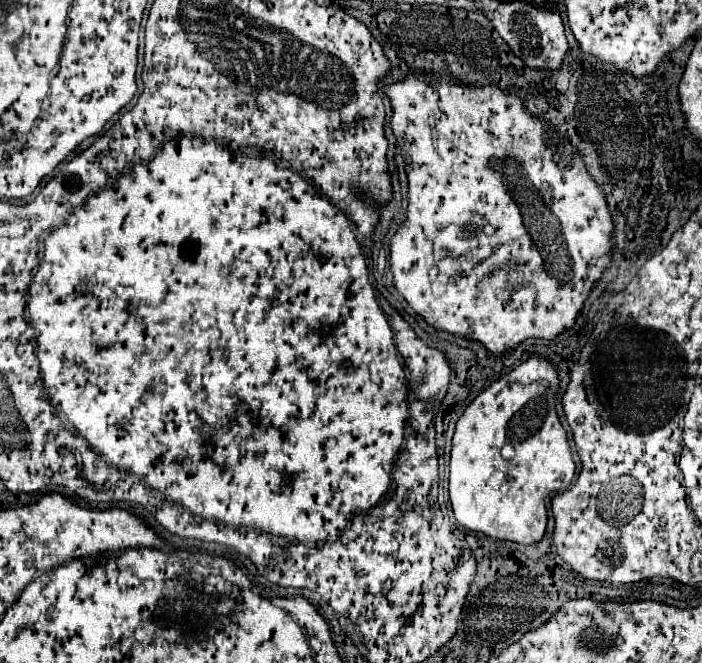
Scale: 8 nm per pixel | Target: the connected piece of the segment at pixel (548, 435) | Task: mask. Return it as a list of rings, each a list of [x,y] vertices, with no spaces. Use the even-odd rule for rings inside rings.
[[[530,355],[530,359],[494,381],[466,407],[454,429],[448,477],[450,503],[460,525],[494,539],[516,543],[536,543],[544,537],[544,499],[556,491],[568,489],[576,473],[572,449],[570,443],[566,443],[566,429],[556,413],[558,387],[560,379],[556,365],[542,355]]]

